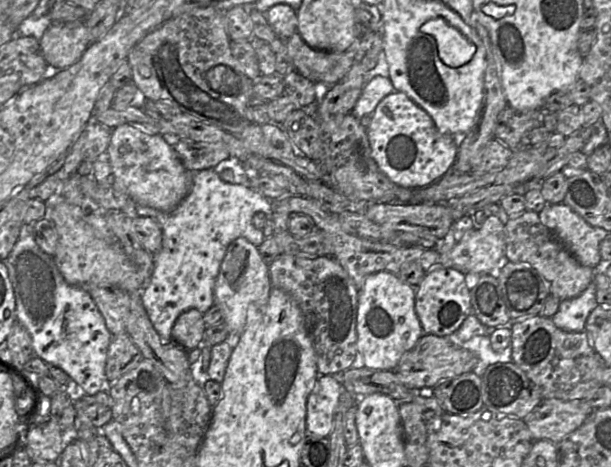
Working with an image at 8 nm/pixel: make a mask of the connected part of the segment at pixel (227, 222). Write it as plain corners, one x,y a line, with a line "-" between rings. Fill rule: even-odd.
213,168
193,173
193,184
189,193
170,211
164,212
137,204
136,215
153,218
160,225
163,233
162,247
154,255
152,274
140,292
142,304
163,343
173,341
172,327
183,312
197,309
203,314
214,304
214,286
229,244
238,237
244,237
258,247
266,239
262,230
257,229
252,223
256,212
265,213
267,219
272,218
274,211
271,200
248,185
223,181

